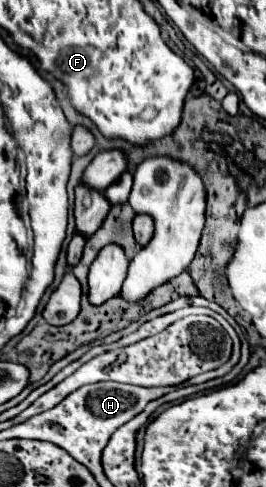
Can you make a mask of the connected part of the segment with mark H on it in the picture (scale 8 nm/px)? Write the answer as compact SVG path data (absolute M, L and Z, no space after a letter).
M123 383L85 385L65 397L59 405L25 421L25 439L39 439L63 447L69 455L101 455L117 427L141 413L145 405L177 387L137 387Z

